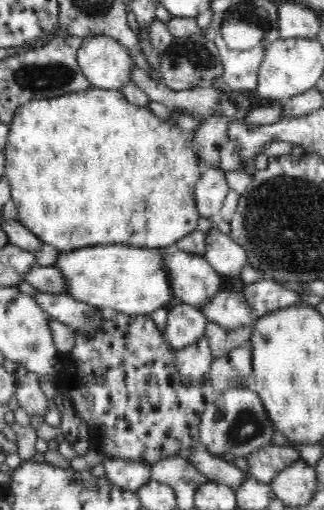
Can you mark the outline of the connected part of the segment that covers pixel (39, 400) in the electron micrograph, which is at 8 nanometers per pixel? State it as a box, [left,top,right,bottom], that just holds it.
[16,372,50,418]

